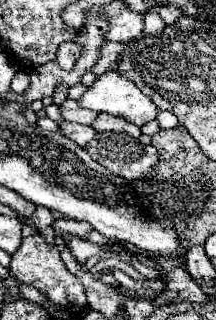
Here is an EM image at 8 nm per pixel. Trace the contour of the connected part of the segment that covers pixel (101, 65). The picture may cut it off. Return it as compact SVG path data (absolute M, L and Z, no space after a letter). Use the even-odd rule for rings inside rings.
M104 42L100 46L100 58L98 62L90 68L90 72L94 74L104 74L110 70L110 66L118 60L118 52L124 48L124 44L118 44L118 42Z

